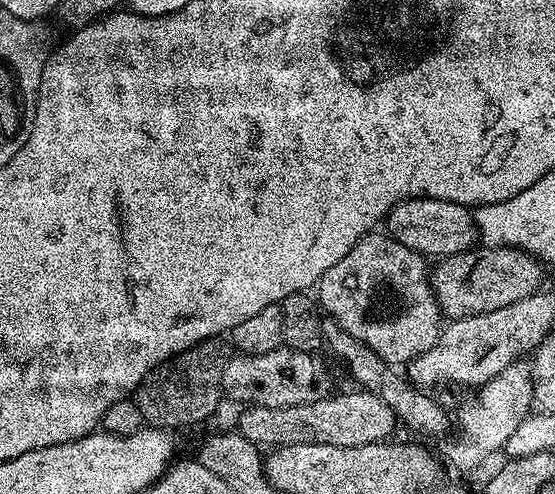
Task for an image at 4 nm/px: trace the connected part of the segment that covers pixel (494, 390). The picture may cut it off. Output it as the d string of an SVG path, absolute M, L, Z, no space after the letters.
M518 360L512 362L499 376L485 383L476 391L477 394L470 402L461 406L461 411L455 414L455 426L461 429L461 435L453 446L449 458L457 466L477 466L481 458L488 454L504 451L507 440L523 424L523 420L529 417L533 400L533 376L528 361Z

